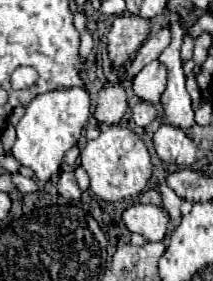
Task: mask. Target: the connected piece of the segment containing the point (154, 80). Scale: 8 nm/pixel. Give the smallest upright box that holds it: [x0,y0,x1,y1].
[133,59,167,103]

